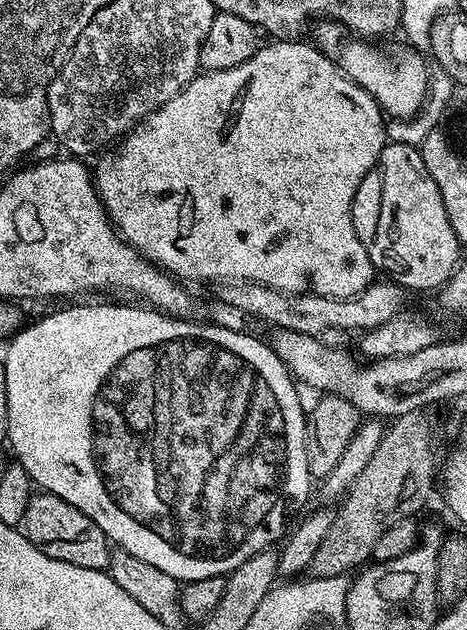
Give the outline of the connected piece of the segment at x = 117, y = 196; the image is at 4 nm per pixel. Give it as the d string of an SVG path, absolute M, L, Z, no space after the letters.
M273 40L268 44L270 46L262 45L258 48L255 52L255 56L251 56L251 60L247 60L235 68L198 73L197 77L186 84L178 94L171 96L171 100L167 100L167 104L163 104L155 112L148 114L142 122L137 123L124 138L116 143L115 148L106 149L104 153L100 155L102 158L97 162L97 170L95 166L97 194L101 197L101 203L105 205L105 211L109 214L109 221L113 223L117 233L120 234L129 245L134 246L138 254L140 254L146 262L160 268L164 273L172 276L174 279L186 280L185 278L190 278L193 282L213 282L212 284L221 284L226 280L240 280L242 282L258 282L264 286L270 286L276 290L291 292L292 294L318 294L319 296L327 296L328 298L353 298L356 294L363 293L363 291L373 285L375 281L375 271L369 259L369 248L361 243L359 236L355 232L355 224L353 223L353 201L355 200L355 192L359 192L359 184L363 184L363 176L367 176L367 172L371 172L371 168L377 163L379 156L383 152L383 148L387 144L386 119L383 117L383 111L381 107L378 106L376 100L371 97L362 86L352 82L352 80L337 67L336 62L331 61L327 55L322 54L316 45L309 43L308 46L305 40Z

